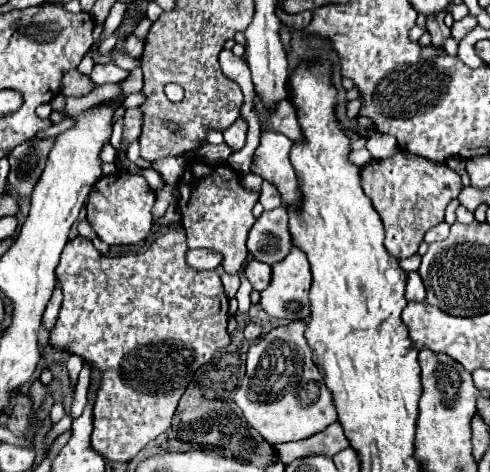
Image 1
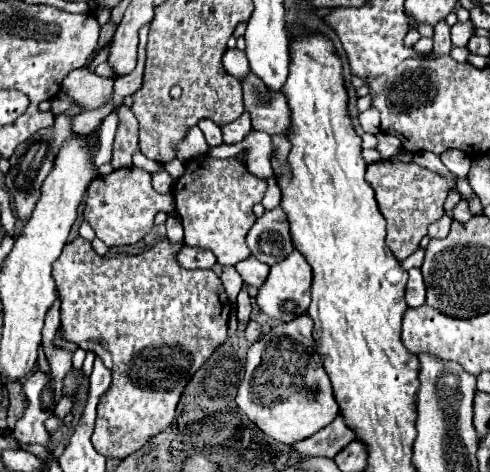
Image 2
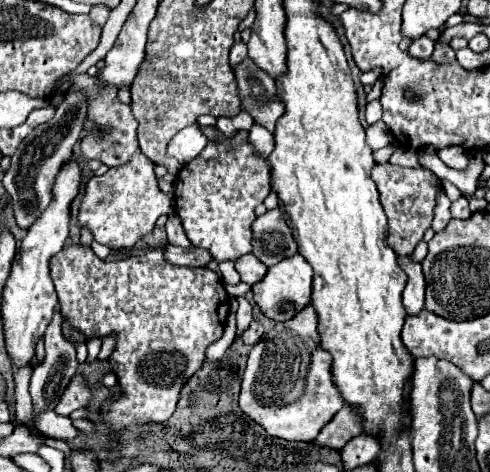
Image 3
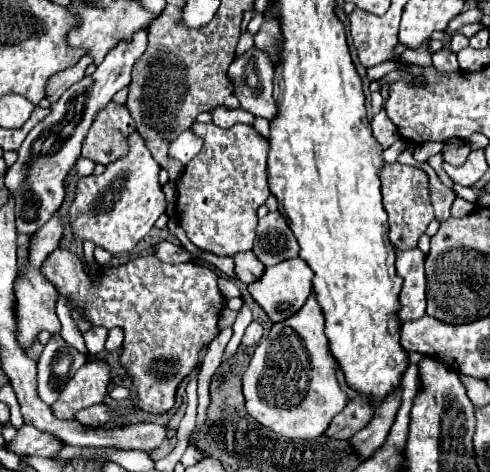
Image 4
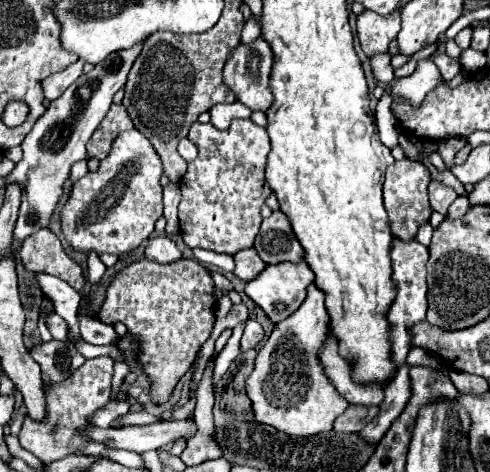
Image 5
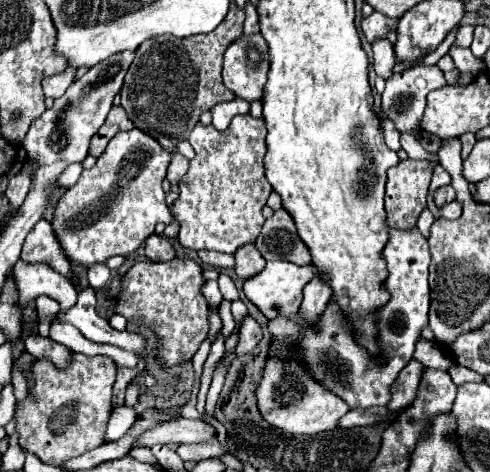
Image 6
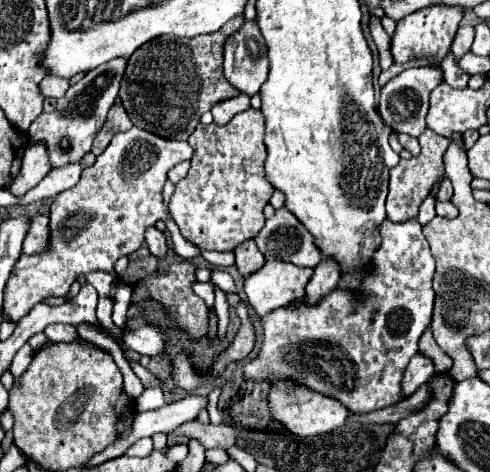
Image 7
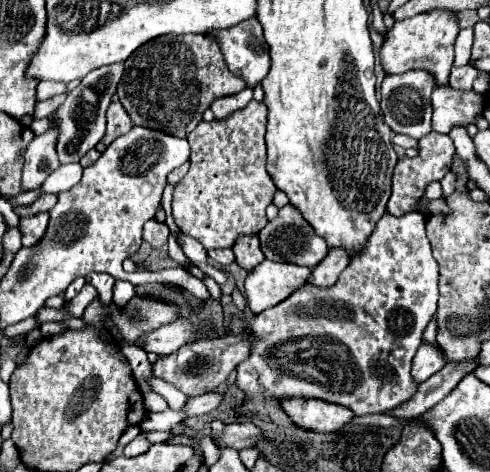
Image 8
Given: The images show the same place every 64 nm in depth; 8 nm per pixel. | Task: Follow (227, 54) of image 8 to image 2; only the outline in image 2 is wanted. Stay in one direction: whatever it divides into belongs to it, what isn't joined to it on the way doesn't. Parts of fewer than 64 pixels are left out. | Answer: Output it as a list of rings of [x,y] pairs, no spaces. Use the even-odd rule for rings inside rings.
[[[252,74],[244,78],[242,88],[246,110],[252,116],[252,128],[270,136],[286,134],[290,128],[290,108],[284,94],[272,96],[272,92],[268,92],[268,88],[264,88]]]

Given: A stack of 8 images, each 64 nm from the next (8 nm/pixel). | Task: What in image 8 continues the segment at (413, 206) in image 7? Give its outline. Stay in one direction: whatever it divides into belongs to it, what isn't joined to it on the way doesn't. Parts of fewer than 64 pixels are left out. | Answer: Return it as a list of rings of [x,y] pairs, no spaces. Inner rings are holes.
[[[430,132],[430,134],[422,136],[420,138],[420,152],[418,152],[418,156],[416,158],[400,158],[396,168],[394,168],[392,196],[388,200],[388,214],[404,216],[408,212],[416,212],[418,202],[422,200],[426,186],[430,182],[434,182],[434,180],[442,180],[450,172],[452,154],[454,154],[454,144],[452,144],[450,136],[438,134],[438,132]]]

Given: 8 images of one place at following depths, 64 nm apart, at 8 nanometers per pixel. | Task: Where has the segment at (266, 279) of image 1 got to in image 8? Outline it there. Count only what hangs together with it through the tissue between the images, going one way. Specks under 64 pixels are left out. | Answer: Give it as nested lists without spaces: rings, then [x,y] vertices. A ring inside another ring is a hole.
[[[240,236],[240,240],[234,244],[232,250],[236,254],[236,264],[240,264],[240,268],[248,272],[264,260],[264,254],[258,244],[258,236]]]

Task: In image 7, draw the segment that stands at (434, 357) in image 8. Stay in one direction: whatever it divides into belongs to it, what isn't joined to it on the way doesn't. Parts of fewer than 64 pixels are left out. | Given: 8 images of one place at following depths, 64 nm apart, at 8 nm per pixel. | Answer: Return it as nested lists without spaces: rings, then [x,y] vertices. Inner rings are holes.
[[[416,354],[410,364],[406,366],[404,370],[404,380],[402,380],[402,394],[400,394],[400,400],[412,396],[422,384],[428,382],[428,378],[434,374],[434,364],[422,356],[422,354]]]

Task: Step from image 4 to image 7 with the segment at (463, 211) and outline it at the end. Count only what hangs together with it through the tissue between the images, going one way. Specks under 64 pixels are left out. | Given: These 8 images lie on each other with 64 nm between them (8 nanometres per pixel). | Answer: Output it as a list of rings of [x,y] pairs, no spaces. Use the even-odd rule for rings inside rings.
[[[436,202],[436,214],[444,216],[444,218],[456,218],[458,208],[452,202]]]

